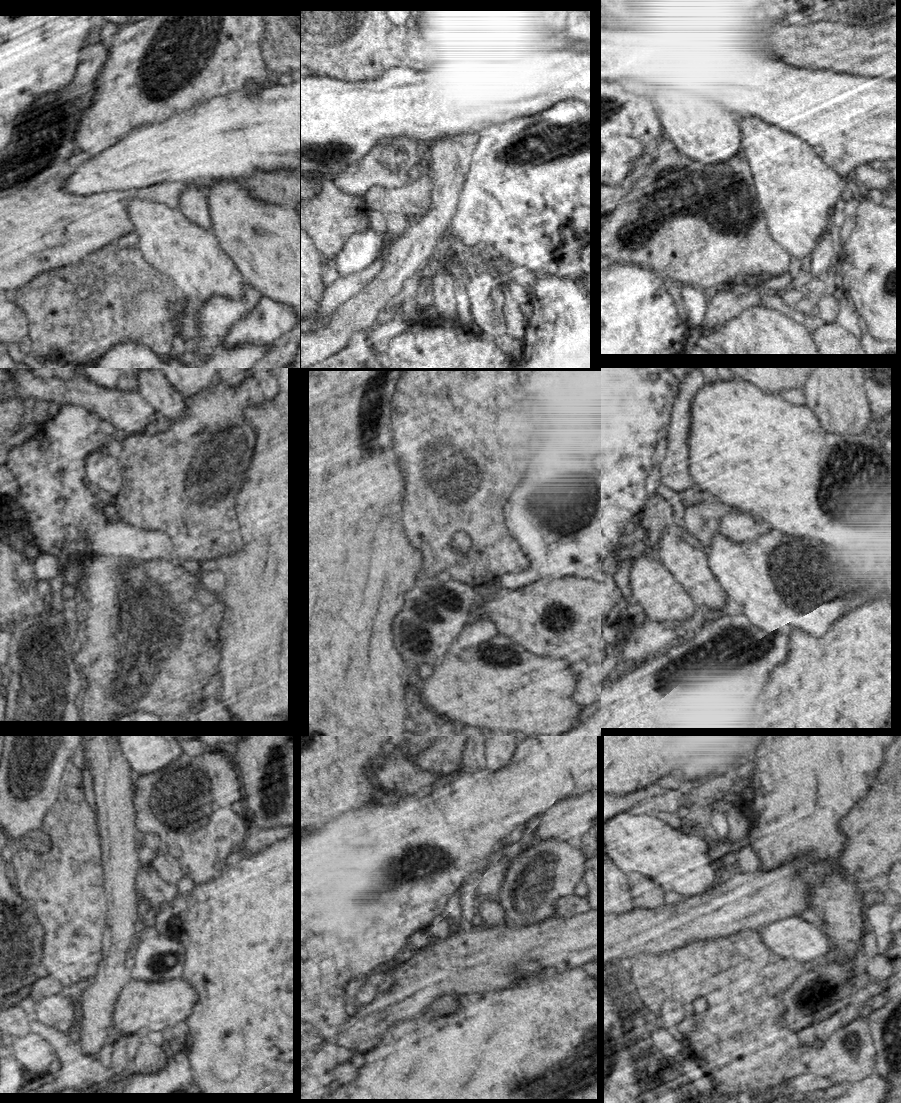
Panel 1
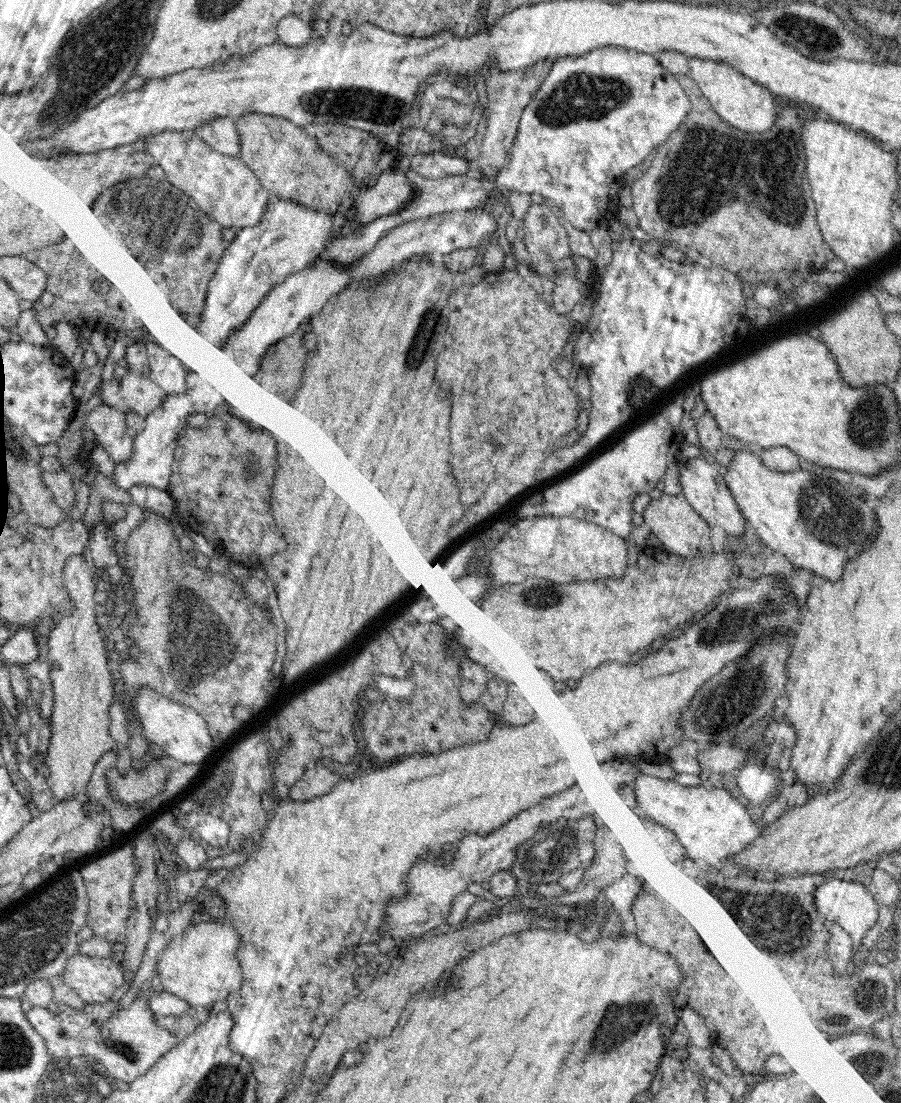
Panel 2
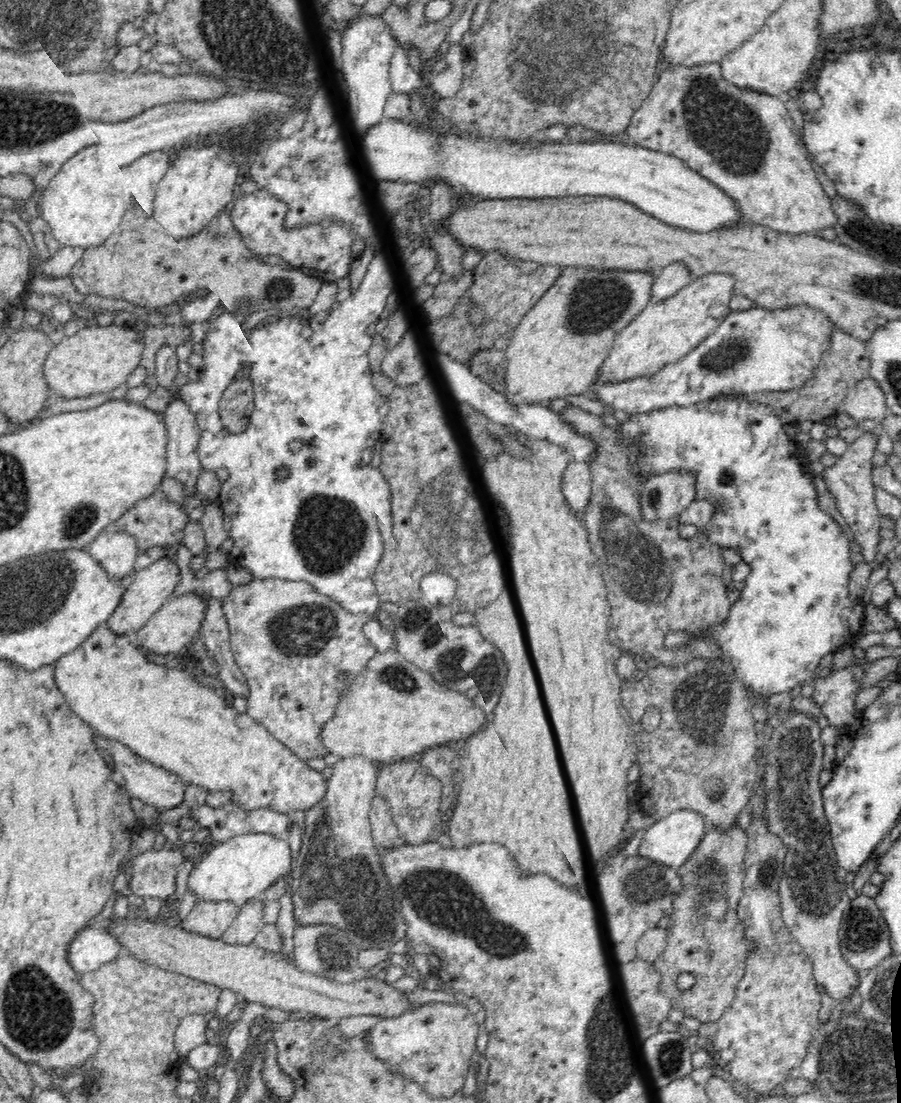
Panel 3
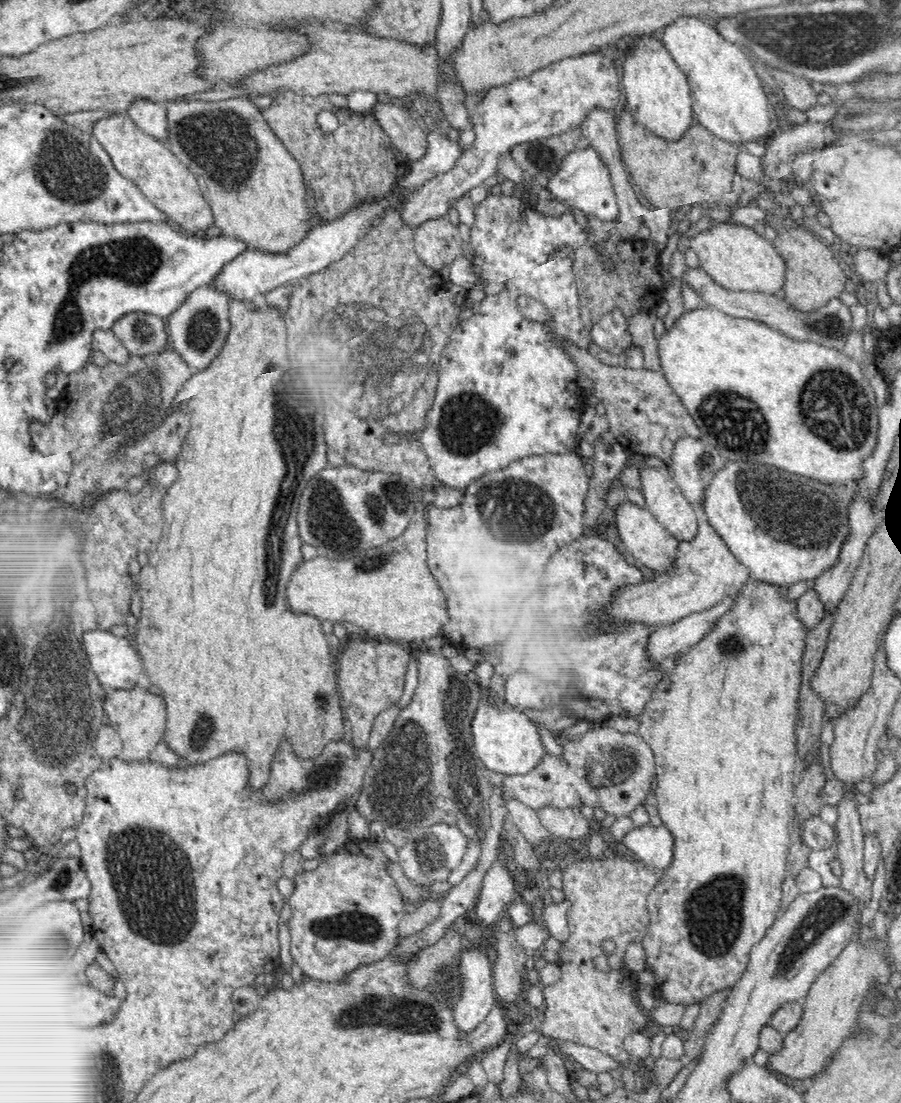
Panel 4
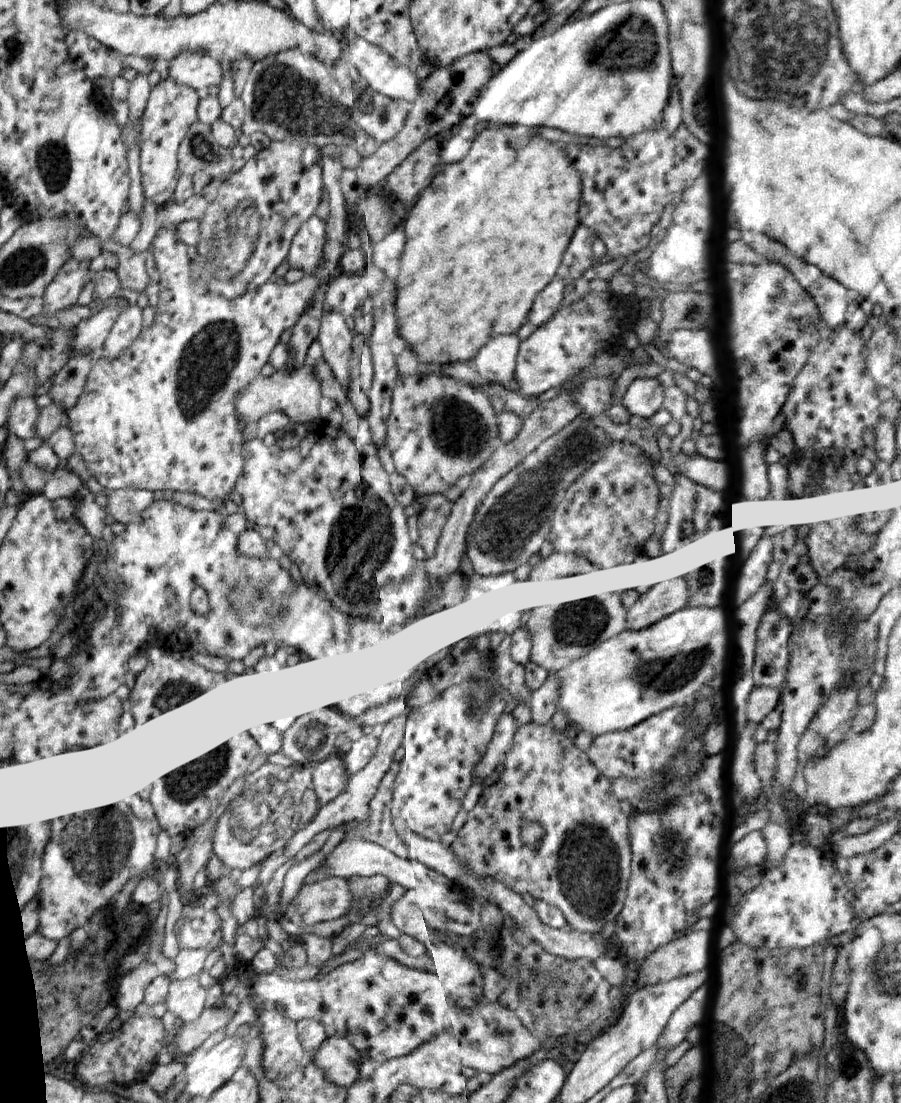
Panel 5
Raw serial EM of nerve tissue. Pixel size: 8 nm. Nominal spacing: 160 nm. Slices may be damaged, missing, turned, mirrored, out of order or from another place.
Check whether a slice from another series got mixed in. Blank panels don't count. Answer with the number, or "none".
5

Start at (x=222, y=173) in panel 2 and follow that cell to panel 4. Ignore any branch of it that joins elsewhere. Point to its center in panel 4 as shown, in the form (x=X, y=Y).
(x=166, y=182)

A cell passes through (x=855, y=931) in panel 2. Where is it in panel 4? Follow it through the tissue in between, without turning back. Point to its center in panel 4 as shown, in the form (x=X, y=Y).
(x=655, y=845)

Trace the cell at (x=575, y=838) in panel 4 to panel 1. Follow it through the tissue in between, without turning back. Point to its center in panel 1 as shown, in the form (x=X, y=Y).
(x=647, y=893)

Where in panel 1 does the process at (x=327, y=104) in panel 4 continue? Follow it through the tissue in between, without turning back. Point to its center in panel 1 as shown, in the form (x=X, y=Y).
(x=331, y=218)

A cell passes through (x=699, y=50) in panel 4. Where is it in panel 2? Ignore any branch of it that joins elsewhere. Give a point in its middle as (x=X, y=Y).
(x=853, y=180)

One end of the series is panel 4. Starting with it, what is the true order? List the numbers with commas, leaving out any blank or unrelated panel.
4, 3, 1, 2

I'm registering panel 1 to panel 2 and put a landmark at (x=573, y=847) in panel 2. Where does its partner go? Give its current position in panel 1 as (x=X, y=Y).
(x=574, y=868)

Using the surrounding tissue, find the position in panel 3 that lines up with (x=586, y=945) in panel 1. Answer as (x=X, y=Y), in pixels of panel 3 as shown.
(x=258, y=984)

